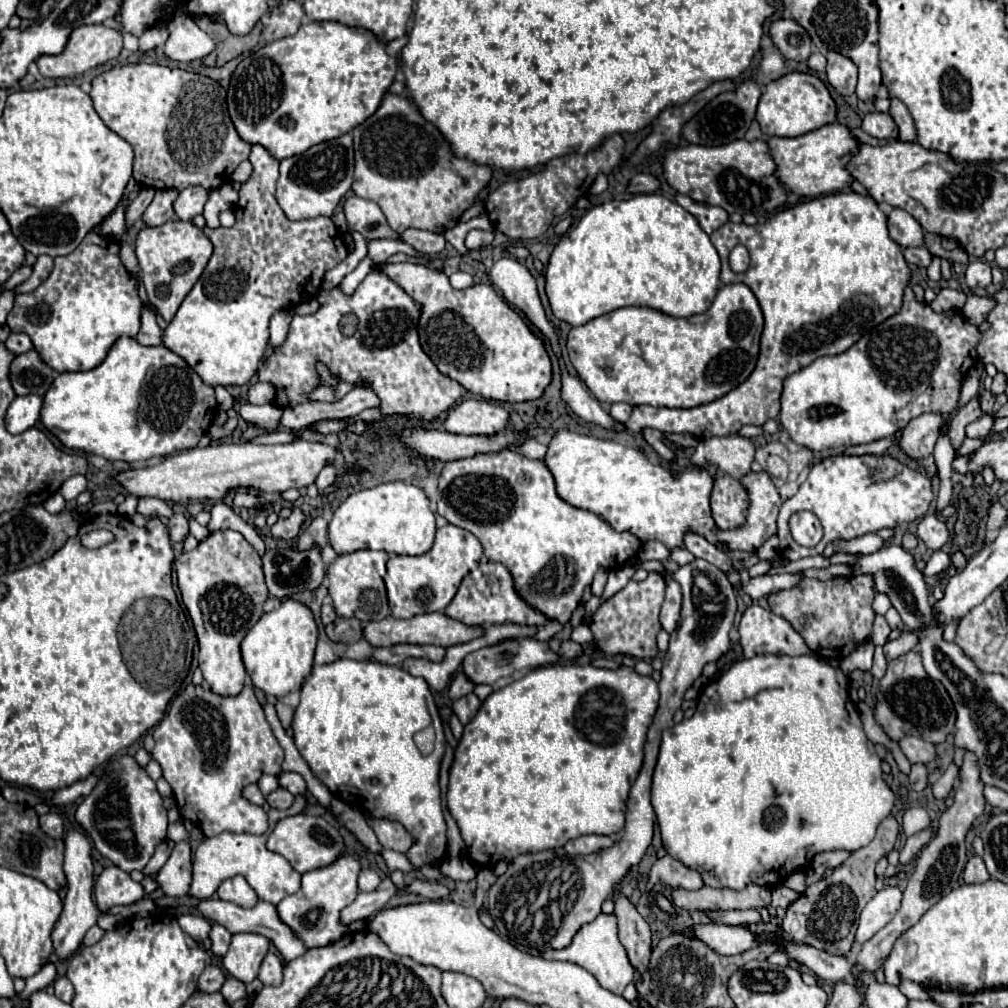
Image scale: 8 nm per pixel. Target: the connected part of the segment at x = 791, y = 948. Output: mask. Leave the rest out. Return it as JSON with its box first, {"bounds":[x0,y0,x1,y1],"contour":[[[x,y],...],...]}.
{"bounds":[785,943,853,983],"contour":[[[787,943],[785,953],[789,959],[795,959],[803,965],[807,965],[817,977],[823,977],[831,983],[837,981],[849,981],[853,983],[853,973],[851,973],[851,963],[845,957],[829,955],[825,951],[819,951],[809,945],[799,945],[799,943]]]}

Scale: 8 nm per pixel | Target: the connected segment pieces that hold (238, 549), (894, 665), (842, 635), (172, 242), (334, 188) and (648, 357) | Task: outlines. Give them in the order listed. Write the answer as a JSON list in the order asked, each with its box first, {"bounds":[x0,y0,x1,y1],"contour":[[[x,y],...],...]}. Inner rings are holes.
[{"bounds":[175,531,267,695],"contour":[[[215,531],[207,539],[203,539],[197,549],[183,553],[175,559],[175,571],[177,571],[177,585],[181,591],[183,605],[187,607],[193,627],[197,633],[199,641],[199,669],[203,671],[205,683],[209,689],[217,695],[237,695],[243,689],[245,683],[245,665],[241,659],[241,649],[239,643],[247,635],[249,627],[259,621],[263,615],[263,603],[267,599],[267,585],[263,579],[263,567],[261,567],[261,557],[259,553],[245,541],[241,533],[235,531]]]},{"bounds":[875,651,955,743],"contour":[[[909,651],[889,663],[887,673],[881,679],[877,691],[875,721],[885,729],[885,733],[893,741],[899,741],[905,735],[913,735],[915,731],[923,735],[921,729],[933,729],[933,739],[937,739],[937,743],[943,743],[953,731],[955,709],[951,697],[939,681],[931,679],[925,673],[921,665],[921,655],[917,651]]]},{"bounds":[769,575,875,659],"contour":[[[871,575],[835,577],[831,581],[803,579],[797,587],[769,595],[769,609],[787,619],[791,627],[805,639],[809,649],[827,659],[841,659],[855,651],[871,635],[875,613],[871,609],[875,591]]]},{"bounds":[135,221,213,321],"contour":[[[167,221],[159,227],[145,227],[135,241],[135,255],[141,267],[141,279],[147,289],[147,299],[157,307],[165,321],[171,321],[185,295],[201,277],[213,253],[211,241],[191,221]]]},{"bounds":[275,135,353,221],"contour":[[[341,135],[327,143],[319,143],[307,149],[303,155],[283,159],[279,165],[279,179],[275,199],[283,213],[291,221],[311,219],[319,215],[331,215],[341,197],[351,189],[353,183],[353,141],[351,135]]]},{"bounds":[567,285,763,407],"contour":[[[723,285],[711,307],[687,319],[675,319],[647,307],[623,307],[607,315],[591,319],[585,325],[571,327],[567,335],[569,361],[581,381],[601,403],[629,403],[651,407],[697,407],[727,395],[741,385],[755,369],[759,355],[759,337],[763,331],[763,315],[753,291],[743,285]]]}]

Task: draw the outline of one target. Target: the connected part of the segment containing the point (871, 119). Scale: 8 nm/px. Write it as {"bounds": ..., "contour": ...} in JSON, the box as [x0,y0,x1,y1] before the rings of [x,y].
{"bounds":[861,113,897,139],"contour":[[[867,113],[863,117],[863,123],[861,123],[861,129],[871,135],[871,137],[877,137],[877,139],[897,139],[897,127],[895,127],[895,121],[891,119],[889,113]]]}

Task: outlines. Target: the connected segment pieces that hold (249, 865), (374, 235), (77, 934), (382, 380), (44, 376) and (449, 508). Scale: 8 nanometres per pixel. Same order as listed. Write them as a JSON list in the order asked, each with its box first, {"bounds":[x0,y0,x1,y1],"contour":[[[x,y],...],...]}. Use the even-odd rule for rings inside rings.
[{"bounds":[191,795,307,905],"contour":[[[295,795],[295,803],[285,809],[269,809],[269,829],[263,835],[249,835],[249,833],[219,833],[215,837],[207,837],[201,841],[201,845],[195,851],[193,857],[193,885],[191,885],[191,895],[195,899],[209,899],[215,895],[217,887],[221,881],[234,877],[235,875],[243,875],[247,879],[247,883],[257,891],[259,899],[277,905],[283,897],[299,891],[301,887],[301,873],[297,873],[291,863],[281,857],[279,853],[273,853],[265,847],[271,831],[275,829],[277,821],[289,817],[289,815],[297,815],[307,807],[307,799],[303,795]]]},{"bounds":[343,195,397,241],"contour":[[[349,195],[343,203],[343,213],[347,217],[349,231],[361,233],[367,241],[373,239],[395,239],[397,233],[387,225],[387,219],[379,205],[357,195]]]},{"bounds":[51,829,102,961],"contour":[[[71,829],[65,839],[65,875],[67,875],[67,895],[63,901],[63,911],[59,915],[59,921],[55,923],[55,929],[51,933],[55,955],[61,961],[67,961],[83,943],[83,937],[89,927],[97,923],[97,917],[102,914],[99,907],[93,903],[93,863],[91,863],[91,843],[81,833]]]},{"bounds":[257,271,465,423],"contour":[[[371,271],[353,295],[345,295],[339,287],[321,287],[317,301],[319,309],[315,313],[293,317],[287,339],[263,359],[257,371],[259,381],[275,387],[275,407],[287,409],[311,401],[309,393],[319,387],[315,363],[323,363],[339,381],[363,383],[363,387],[371,389],[381,401],[379,411],[383,417],[401,415],[405,419],[433,423],[465,393],[457,381],[439,373],[433,361],[423,353],[417,335],[421,309],[383,273]],[[347,313],[357,315],[353,335],[343,335],[339,329],[339,321]]]},{"bounds":[9,349,55,395],"contour":[[[35,349],[17,355],[9,367],[11,387],[17,395],[45,395],[51,387],[55,371],[43,363]]]},{"bounds":[437,449,641,625],"contour":[[[503,449],[503,451],[497,451],[497,453],[479,453],[479,455],[475,455],[475,457],[467,457],[467,459],[457,459],[457,461],[445,463],[445,467],[443,467],[443,471],[441,471],[441,477],[439,477],[437,513],[439,513],[441,517],[445,517],[449,523],[453,523],[453,525],[457,525],[457,527],[461,527],[461,529],[471,531],[471,533],[481,541],[481,545],[483,545],[483,549],[485,549],[485,557],[487,557],[489,561],[503,563],[503,565],[511,571],[511,577],[513,577],[513,583],[515,583],[515,591],[521,595],[521,599],[523,599],[527,605],[535,607],[539,613],[547,615],[547,619],[555,619],[555,621],[559,621],[561,625],[565,625],[565,623],[569,621],[569,617],[571,617],[571,613],[573,613],[573,607],[577,607],[577,603],[579,603],[581,597],[583,597],[585,587],[591,585],[591,581],[593,581],[593,577],[595,577],[595,573],[597,573],[597,569],[599,569],[601,565],[605,565],[605,569],[623,567],[623,565],[627,565],[627,563],[639,553],[639,549],[641,549],[641,541],[639,541],[635,535],[631,535],[631,533],[617,533],[617,531],[613,531],[613,529],[609,527],[609,523],[603,521],[599,515],[589,513],[589,511],[583,511],[583,509],[577,509],[577,507],[571,507],[569,503],[565,503],[565,501],[557,495],[553,475],[549,473],[549,469],[545,467],[543,461],[539,461],[539,459],[527,459],[527,457],[517,455],[517,453],[509,451],[509,449]]]}]

